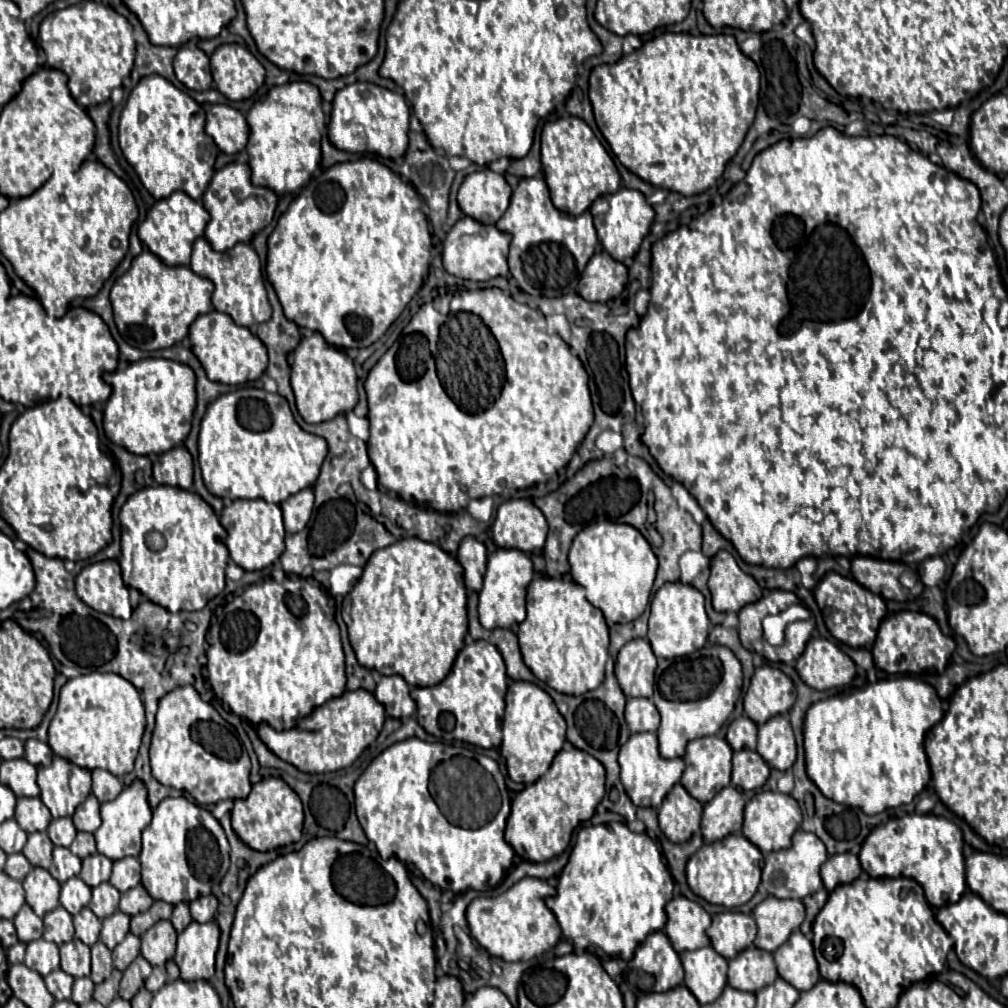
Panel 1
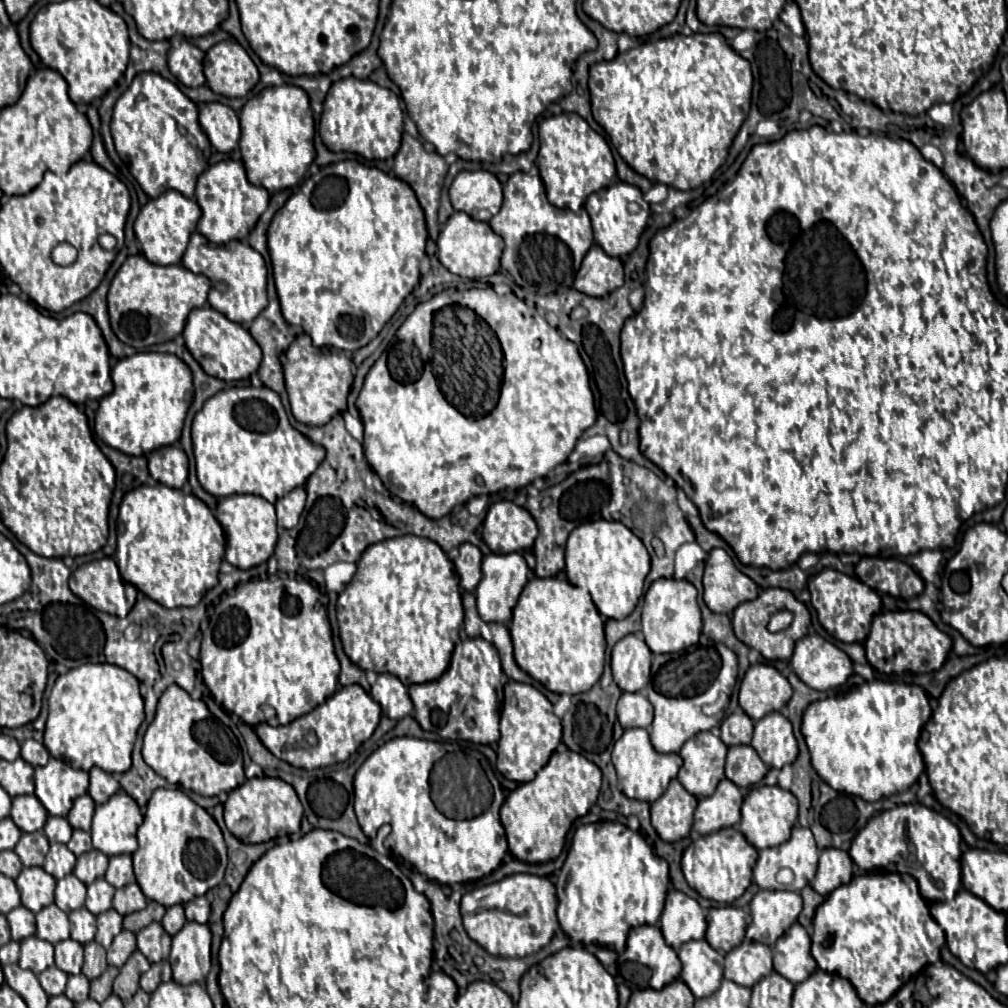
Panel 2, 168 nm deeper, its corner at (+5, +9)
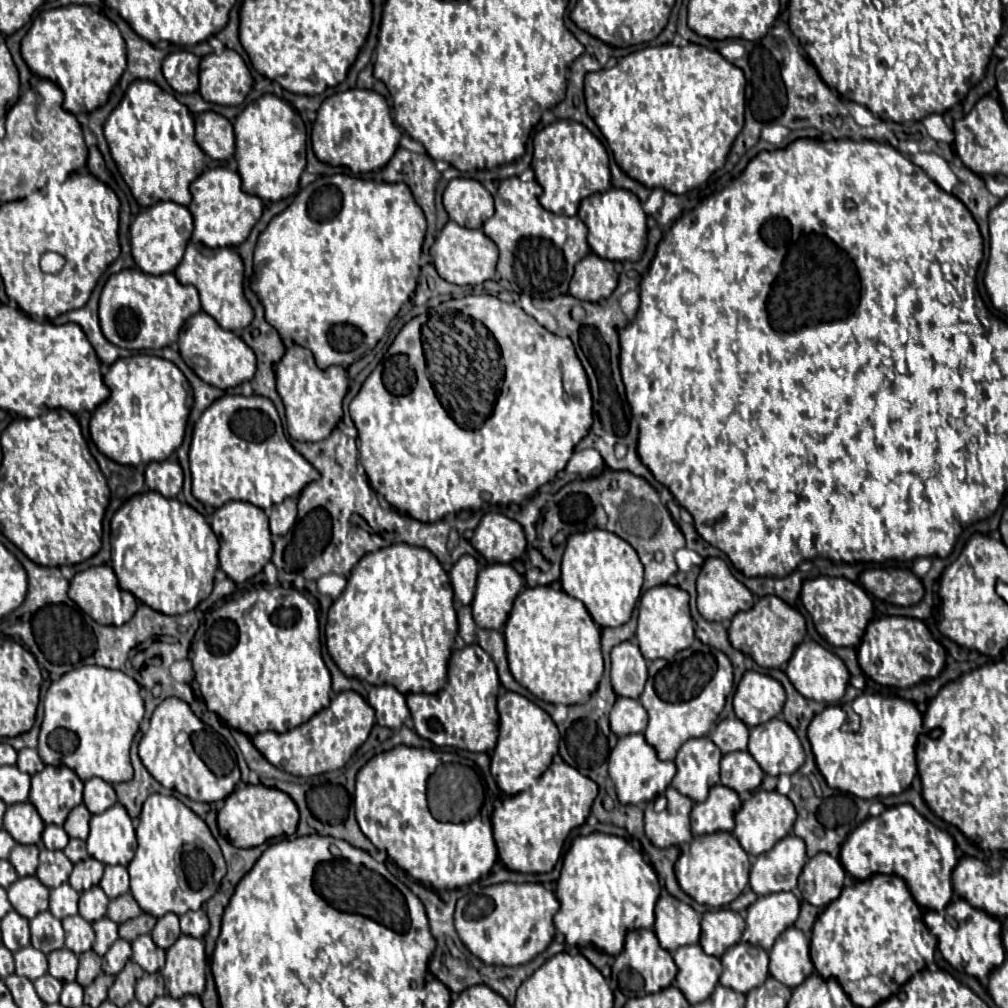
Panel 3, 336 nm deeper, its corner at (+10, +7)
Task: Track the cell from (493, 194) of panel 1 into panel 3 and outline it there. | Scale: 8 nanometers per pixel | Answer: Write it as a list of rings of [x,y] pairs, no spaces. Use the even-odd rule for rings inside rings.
[[[452,179],[444,191],[444,207],[452,221],[470,229],[480,229],[494,215],[490,191],[476,179]]]

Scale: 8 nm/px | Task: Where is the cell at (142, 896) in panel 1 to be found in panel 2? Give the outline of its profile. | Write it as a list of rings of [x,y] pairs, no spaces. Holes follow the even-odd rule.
[[[137,883],[125,885],[125,887],[121,887],[121,889],[115,891],[113,909],[117,909],[117,913],[121,913],[121,915],[129,915],[129,913],[141,911],[141,909],[145,909],[145,905],[147,905],[147,899],[141,893],[141,889],[139,889]]]

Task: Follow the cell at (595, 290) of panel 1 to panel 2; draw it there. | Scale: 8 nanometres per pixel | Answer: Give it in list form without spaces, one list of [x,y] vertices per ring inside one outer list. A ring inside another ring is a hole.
[[[593,245],[583,259],[581,269],[577,271],[575,289],[591,297],[603,297],[621,285],[623,263],[615,257],[609,257],[599,245]]]

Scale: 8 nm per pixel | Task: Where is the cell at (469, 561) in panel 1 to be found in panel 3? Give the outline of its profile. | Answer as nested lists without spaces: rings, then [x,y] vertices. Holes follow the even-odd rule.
[[[462,555],[454,563],[454,567],[450,571],[450,581],[452,581],[454,597],[460,603],[464,603],[464,605],[472,603],[476,575],[478,575],[478,563],[476,563],[476,559],[472,555]]]

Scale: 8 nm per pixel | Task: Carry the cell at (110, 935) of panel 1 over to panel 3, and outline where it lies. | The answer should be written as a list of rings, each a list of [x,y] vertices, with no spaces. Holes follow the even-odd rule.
[[[102,917],[102,919],[94,921],[92,927],[94,927],[94,931],[96,931],[96,941],[94,941],[92,949],[94,949],[98,955],[104,955],[104,953],[110,949],[110,945],[118,939],[118,925],[116,925],[112,919]]]

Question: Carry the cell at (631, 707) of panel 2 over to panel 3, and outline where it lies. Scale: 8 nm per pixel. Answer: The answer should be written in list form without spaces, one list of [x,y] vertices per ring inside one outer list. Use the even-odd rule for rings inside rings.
[[[618,697],[610,711],[610,729],[616,735],[642,733],[648,723],[648,713],[638,699]]]

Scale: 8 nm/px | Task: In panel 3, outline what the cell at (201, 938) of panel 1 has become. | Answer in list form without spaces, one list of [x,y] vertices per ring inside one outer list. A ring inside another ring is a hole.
[[[180,935],[176,943],[166,949],[166,965],[160,971],[166,991],[176,999],[180,995],[202,995],[206,963],[204,941],[192,935]]]

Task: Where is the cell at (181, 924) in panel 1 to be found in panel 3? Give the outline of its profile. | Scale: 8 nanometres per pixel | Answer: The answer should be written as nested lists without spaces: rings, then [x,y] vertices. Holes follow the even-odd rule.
[[[166,913],[164,917],[158,919],[156,927],[152,929],[152,939],[162,949],[168,949],[180,935],[182,935],[182,931],[180,931],[180,925],[178,925],[176,913]]]

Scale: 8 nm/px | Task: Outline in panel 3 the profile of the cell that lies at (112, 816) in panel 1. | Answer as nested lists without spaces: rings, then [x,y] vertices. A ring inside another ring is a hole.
[[[116,803],[90,819],[88,853],[104,865],[128,865],[136,853],[136,833],[124,805]]]

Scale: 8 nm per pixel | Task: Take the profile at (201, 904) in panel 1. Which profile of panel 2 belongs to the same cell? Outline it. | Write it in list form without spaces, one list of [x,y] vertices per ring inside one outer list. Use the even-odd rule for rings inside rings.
[[[197,897],[185,905],[185,917],[187,921],[197,921],[197,923],[207,923],[209,919],[209,901],[207,897]]]

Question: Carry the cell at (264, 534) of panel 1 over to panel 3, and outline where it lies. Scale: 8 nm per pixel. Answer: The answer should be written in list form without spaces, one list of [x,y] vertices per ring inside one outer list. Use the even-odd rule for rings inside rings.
[[[228,501],[226,505],[218,507],[212,515],[212,531],[220,539],[220,567],[222,571],[236,583],[242,583],[264,569],[264,565],[272,557],[272,539],[266,513],[244,501]]]

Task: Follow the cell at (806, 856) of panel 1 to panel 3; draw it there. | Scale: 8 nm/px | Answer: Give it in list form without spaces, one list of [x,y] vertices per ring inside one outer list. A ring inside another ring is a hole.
[[[794,833],[780,839],[768,853],[754,857],[750,869],[750,887],[756,895],[770,895],[776,891],[794,891],[798,875],[808,861],[804,839]],[[774,875],[786,875],[784,881],[776,881]]]

